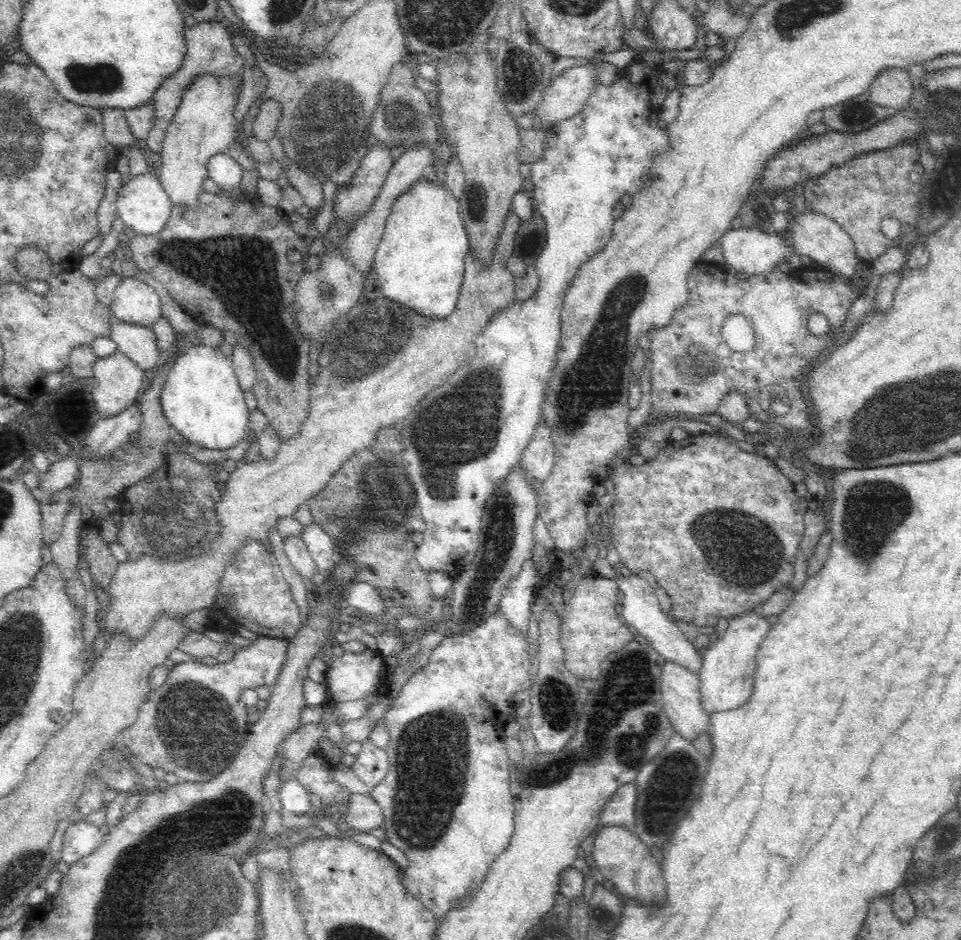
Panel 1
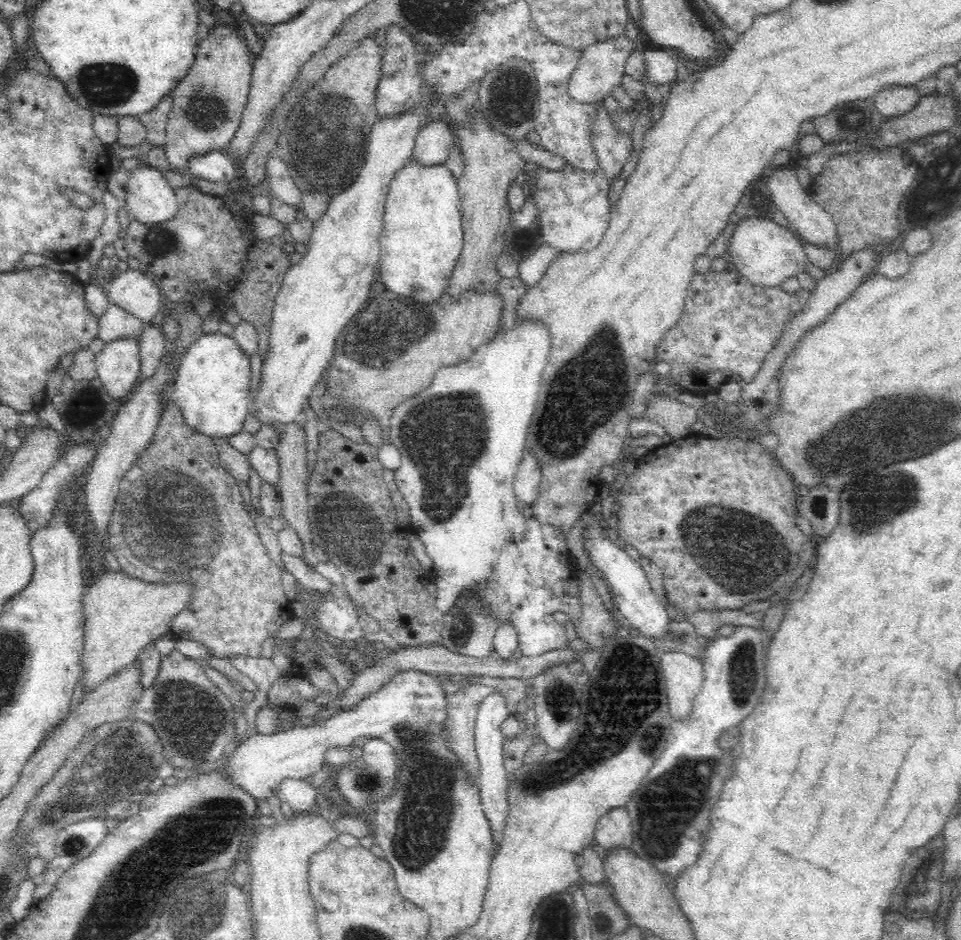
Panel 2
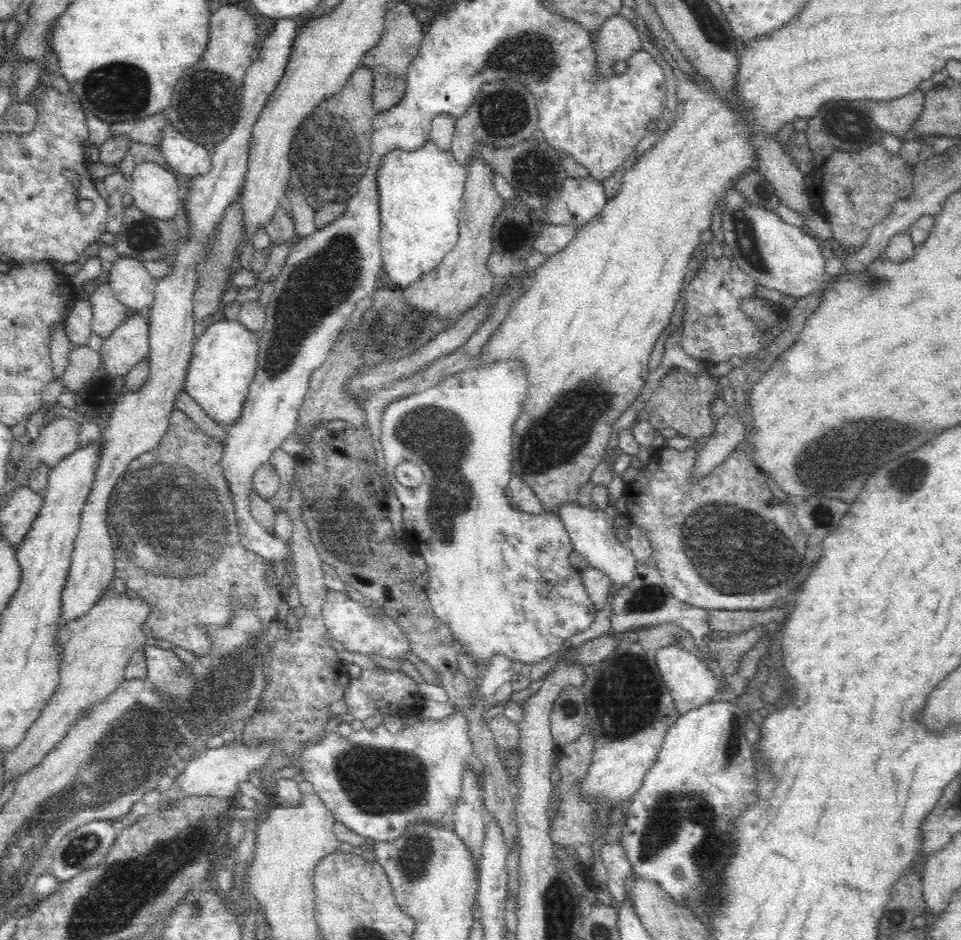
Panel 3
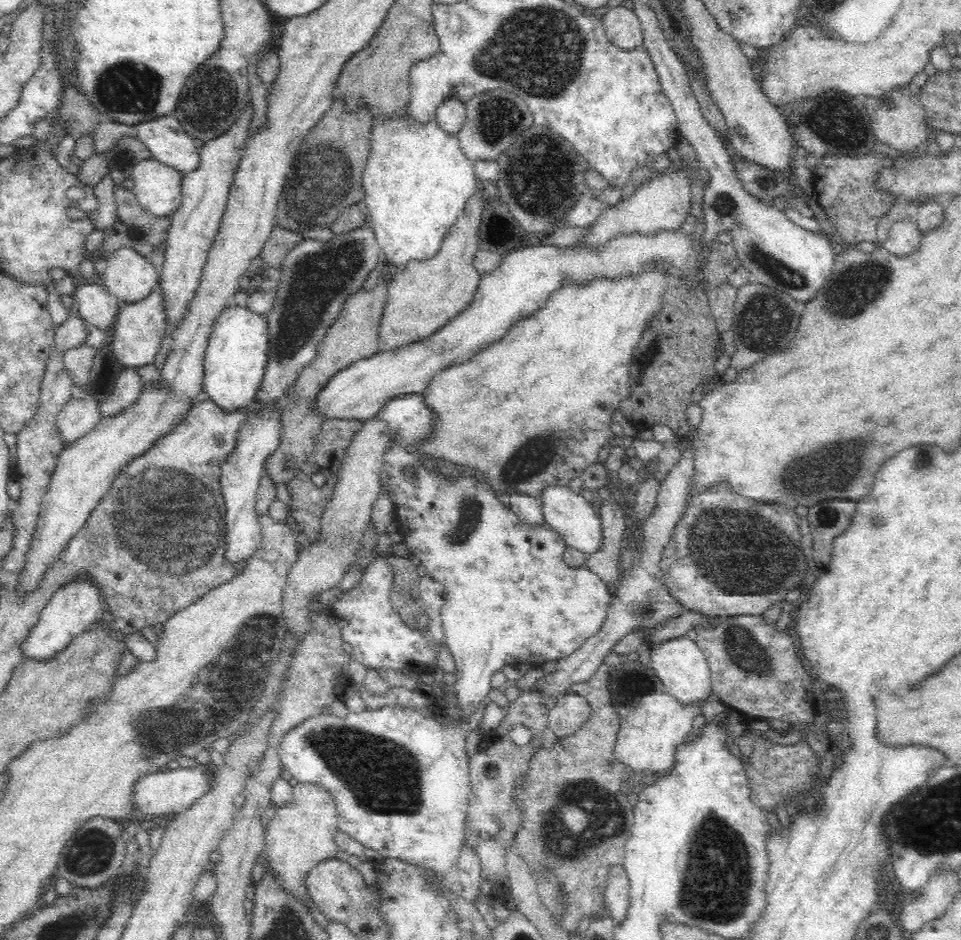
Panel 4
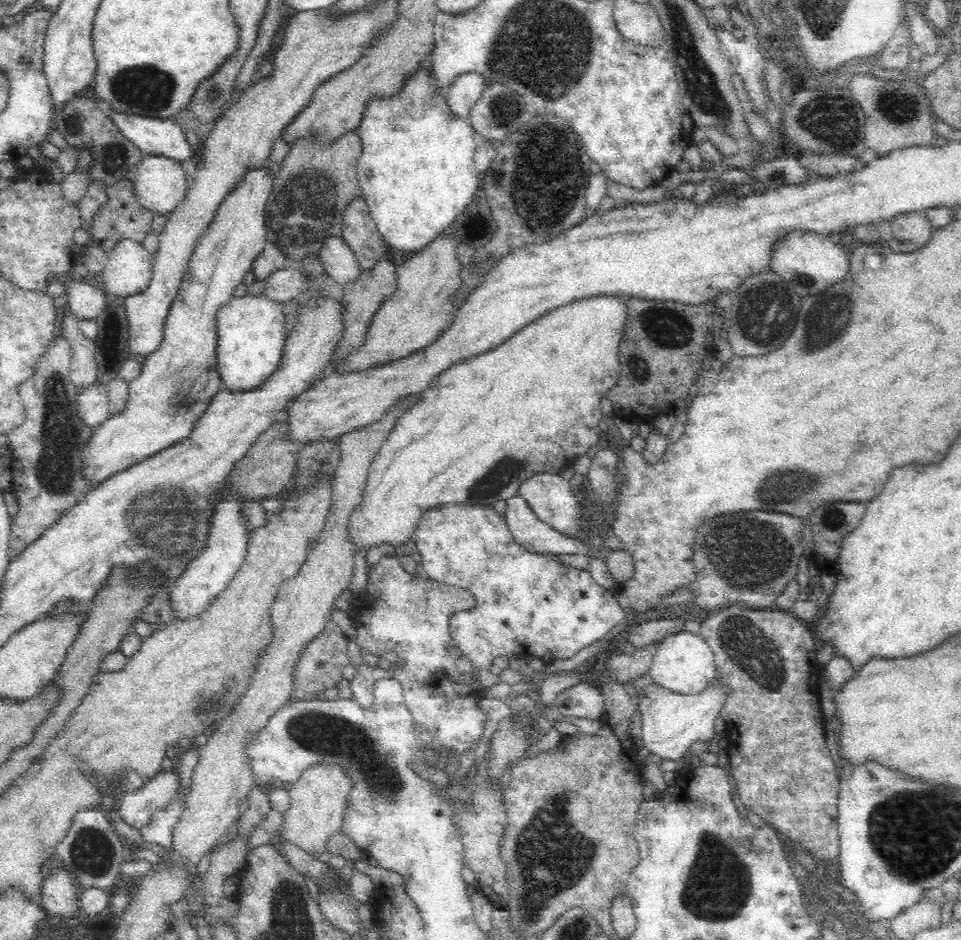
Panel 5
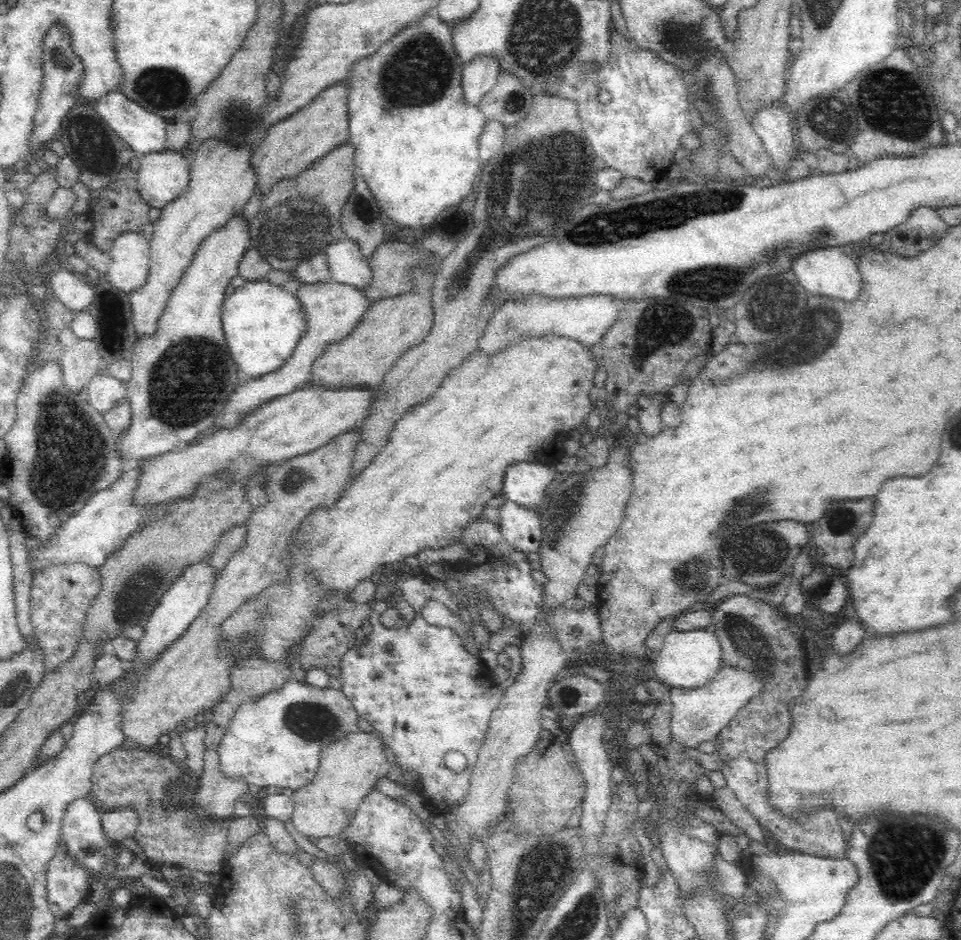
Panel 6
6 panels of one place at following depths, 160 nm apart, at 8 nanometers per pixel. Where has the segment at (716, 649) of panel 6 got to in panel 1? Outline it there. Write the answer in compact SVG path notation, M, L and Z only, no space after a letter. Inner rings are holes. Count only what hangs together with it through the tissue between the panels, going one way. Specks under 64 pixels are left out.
M666 658L661 666L661 686L664 712L670 717L673 727L695 739L709 724L708 717L700 708L699 674L689 664Z

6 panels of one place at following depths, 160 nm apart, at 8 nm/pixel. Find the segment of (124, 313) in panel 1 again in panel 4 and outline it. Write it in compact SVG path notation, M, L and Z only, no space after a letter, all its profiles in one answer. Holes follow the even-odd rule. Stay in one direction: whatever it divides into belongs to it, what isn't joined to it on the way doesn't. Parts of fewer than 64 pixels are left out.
M120 246L105 255L106 268L100 274L103 288L117 299L133 302L146 297L158 284L154 264L131 246Z

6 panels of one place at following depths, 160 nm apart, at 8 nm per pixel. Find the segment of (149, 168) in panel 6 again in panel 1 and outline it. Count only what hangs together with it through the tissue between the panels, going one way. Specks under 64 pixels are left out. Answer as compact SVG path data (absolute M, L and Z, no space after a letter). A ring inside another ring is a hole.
M145 170L122 186L115 204L126 226L154 234L170 218L173 200L158 175Z

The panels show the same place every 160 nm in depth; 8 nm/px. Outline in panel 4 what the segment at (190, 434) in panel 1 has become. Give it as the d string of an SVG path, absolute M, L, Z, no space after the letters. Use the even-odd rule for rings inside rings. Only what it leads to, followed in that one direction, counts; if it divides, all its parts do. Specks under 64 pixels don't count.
M228 304L215 319L209 334L209 342L206 354L205 382L207 395L214 398L220 406L232 409L249 404L254 399L258 390L263 386L263 380L267 373L267 366L271 357L271 331L270 322L266 313L252 310L252 307Z

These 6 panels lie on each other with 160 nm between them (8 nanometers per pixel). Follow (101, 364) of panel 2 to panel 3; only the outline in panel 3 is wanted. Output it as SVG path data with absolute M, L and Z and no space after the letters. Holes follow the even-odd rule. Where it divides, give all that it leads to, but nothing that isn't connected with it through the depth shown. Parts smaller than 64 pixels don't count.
M148 310L128 316L116 329L105 337L100 351L101 361L111 376L124 375L138 362L146 361L150 356L151 319Z

